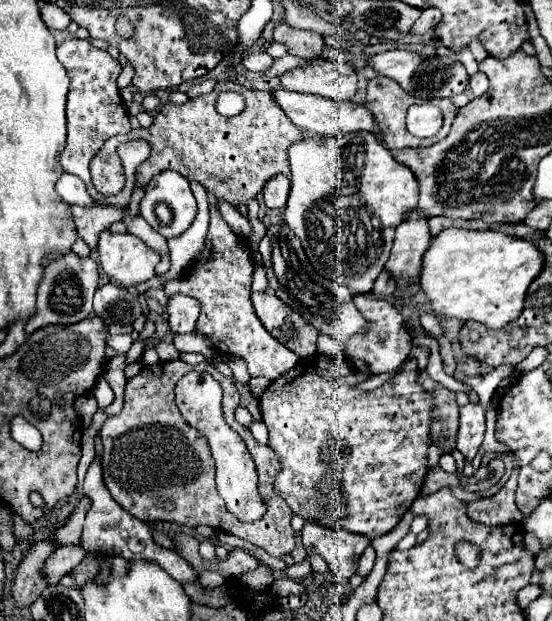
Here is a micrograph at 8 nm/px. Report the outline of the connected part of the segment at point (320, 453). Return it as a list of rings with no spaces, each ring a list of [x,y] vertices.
[[[313,354],[305,358],[305,366],[297,366],[287,376],[271,382],[261,394],[259,406],[263,422],[269,428],[269,446],[281,462],[275,490],[291,506],[293,514],[325,528],[363,534],[371,540],[391,532],[399,524],[419,496],[429,470],[427,446],[433,396],[415,382],[415,376],[417,362],[409,360],[405,370],[387,384],[371,392],[361,392],[353,384],[365,380],[365,376],[355,372],[345,358]]]

